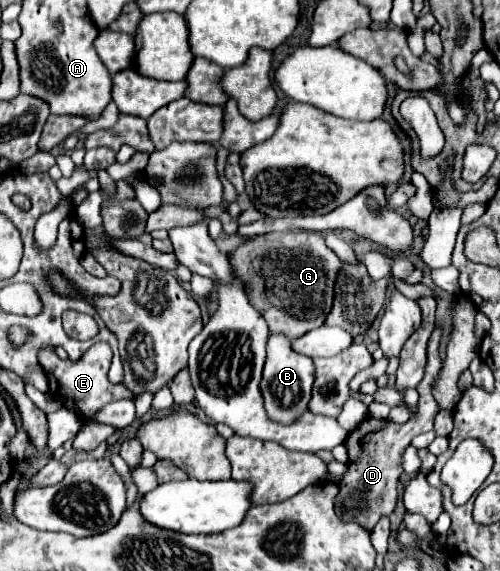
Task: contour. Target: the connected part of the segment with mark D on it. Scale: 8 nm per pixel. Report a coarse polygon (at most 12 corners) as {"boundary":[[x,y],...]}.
{"boundary":[[442,326],[428,340],[418,414],[366,418],[346,440],[336,514],[368,530],[396,506],[400,456],[434,428]]}

